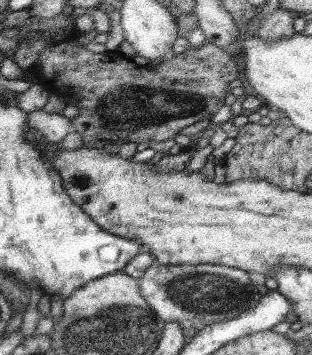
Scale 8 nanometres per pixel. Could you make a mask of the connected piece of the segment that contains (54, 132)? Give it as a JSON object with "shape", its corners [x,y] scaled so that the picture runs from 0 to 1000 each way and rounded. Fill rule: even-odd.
{"shape":[[[141,307],[90,318],[93,355],[115,361],[160,400],[196,406],[199,394],[237,366],[231,335],[192,318],[147,318]]]}

